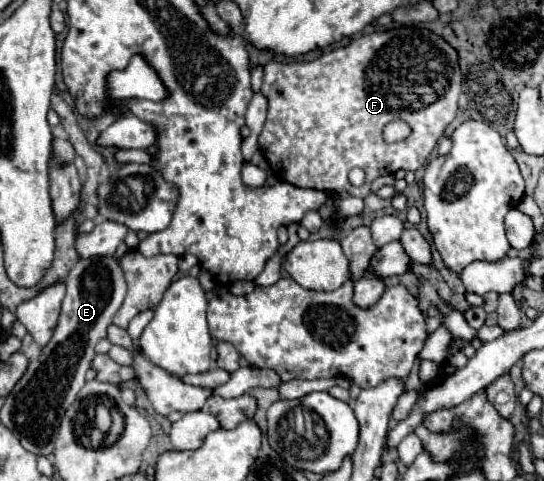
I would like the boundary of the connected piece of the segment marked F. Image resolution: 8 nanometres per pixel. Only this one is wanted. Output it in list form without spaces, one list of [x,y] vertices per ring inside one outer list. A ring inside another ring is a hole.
[[[414,26],[370,32],[350,40],[348,46],[322,52],[316,60],[272,60],[264,66],[262,94],[268,98],[268,118],[258,146],[274,174],[284,182],[300,188],[334,190],[338,196],[352,194],[366,198],[376,176],[394,174],[396,170],[418,170],[424,164],[458,112],[460,90],[462,72],[458,66],[458,52],[442,36]],[[398,118],[410,124],[412,134],[402,142],[388,144],[382,138],[382,128]],[[352,168],[362,168],[366,172],[366,182],[358,188],[348,182],[348,172]]]

